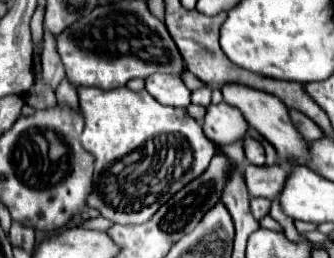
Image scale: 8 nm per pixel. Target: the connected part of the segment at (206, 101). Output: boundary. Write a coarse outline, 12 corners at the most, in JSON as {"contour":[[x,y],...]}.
{"contour":[[211,88],[195,90],[193,104],[207,108],[211,104]]}

